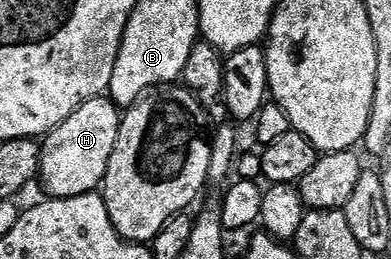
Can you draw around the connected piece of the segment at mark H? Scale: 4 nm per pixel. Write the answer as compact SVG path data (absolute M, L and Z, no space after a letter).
M103 95L85 101L64 123L46 134L41 142L40 185L42 181L50 197L75 197L95 192L101 186L106 180L108 159L112 159L121 122L119 106Z

